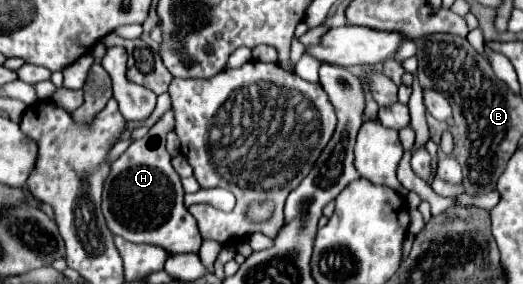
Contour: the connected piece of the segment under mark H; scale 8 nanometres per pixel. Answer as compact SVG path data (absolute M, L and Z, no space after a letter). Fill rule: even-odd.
M170 108L144 138L132 142L130 148L116 162L112 162L112 172L104 182L102 212L110 230L130 242L156 244L170 250L172 254L198 252L202 236L198 232L194 216L190 216L184 206L180 176L174 172L170 164L170 154L166 152L166 134L172 130L174 112ZM128 208L132 208L134 212L130 212Z

